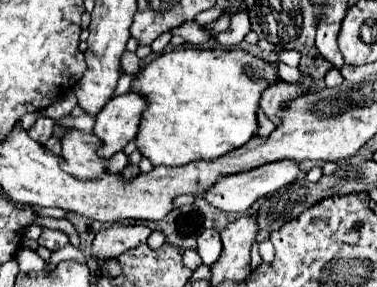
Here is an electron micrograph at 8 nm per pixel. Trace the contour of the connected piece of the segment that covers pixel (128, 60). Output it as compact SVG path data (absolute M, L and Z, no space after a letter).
M124 51L122 53L122 69L124 69L124 73L136 73L136 71L140 71L140 59L138 59L138 55L136 53L130 53L130 51Z

